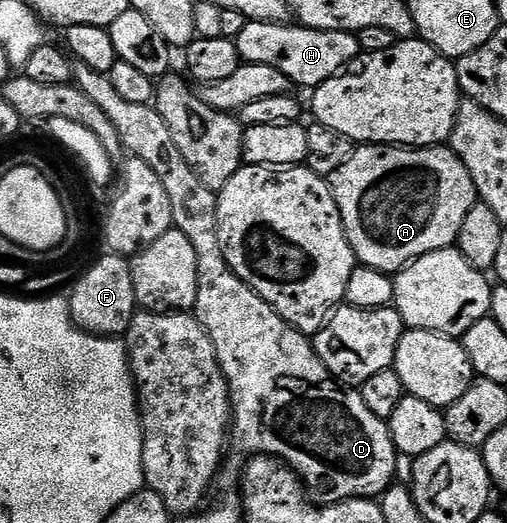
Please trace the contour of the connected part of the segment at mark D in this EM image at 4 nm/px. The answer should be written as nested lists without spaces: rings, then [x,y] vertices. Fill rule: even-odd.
[[[81,62],[75,63],[74,82],[81,92],[94,100],[94,104],[98,104],[98,108],[102,108],[102,112],[106,112],[110,124],[116,129],[119,145],[124,145],[131,157],[150,164],[158,180],[162,180],[166,196],[170,196],[173,227],[180,230],[190,244],[194,244],[194,252],[198,256],[198,300],[194,316],[210,336],[216,359],[228,381],[232,397],[230,438],[234,446],[236,442],[237,448],[247,456],[267,456],[285,462],[300,475],[311,501],[321,506],[345,502],[348,498],[379,499],[393,485],[395,478],[392,477],[396,474],[398,459],[387,421],[374,416],[374,412],[366,408],[366,400],[362,400],[359,389],[349,388],[333,378],[326,364],[322,364],[316,355],[309,335],[300,333],[282,320],[282,316],[278,316],[278,312],[274,312],[274,308],[270,308],[258,292],[251,290],[228,267],[218,240],[217,191],[206,188],[194,168],[182,160],[182,152],[178,152],[178,144],[174,144],[174,136],[170,136],[170,128],[166,128],[166,120],[162,120],[155,105],[129,104],[127,100],[122,100],[107,74],[94,72]]]

